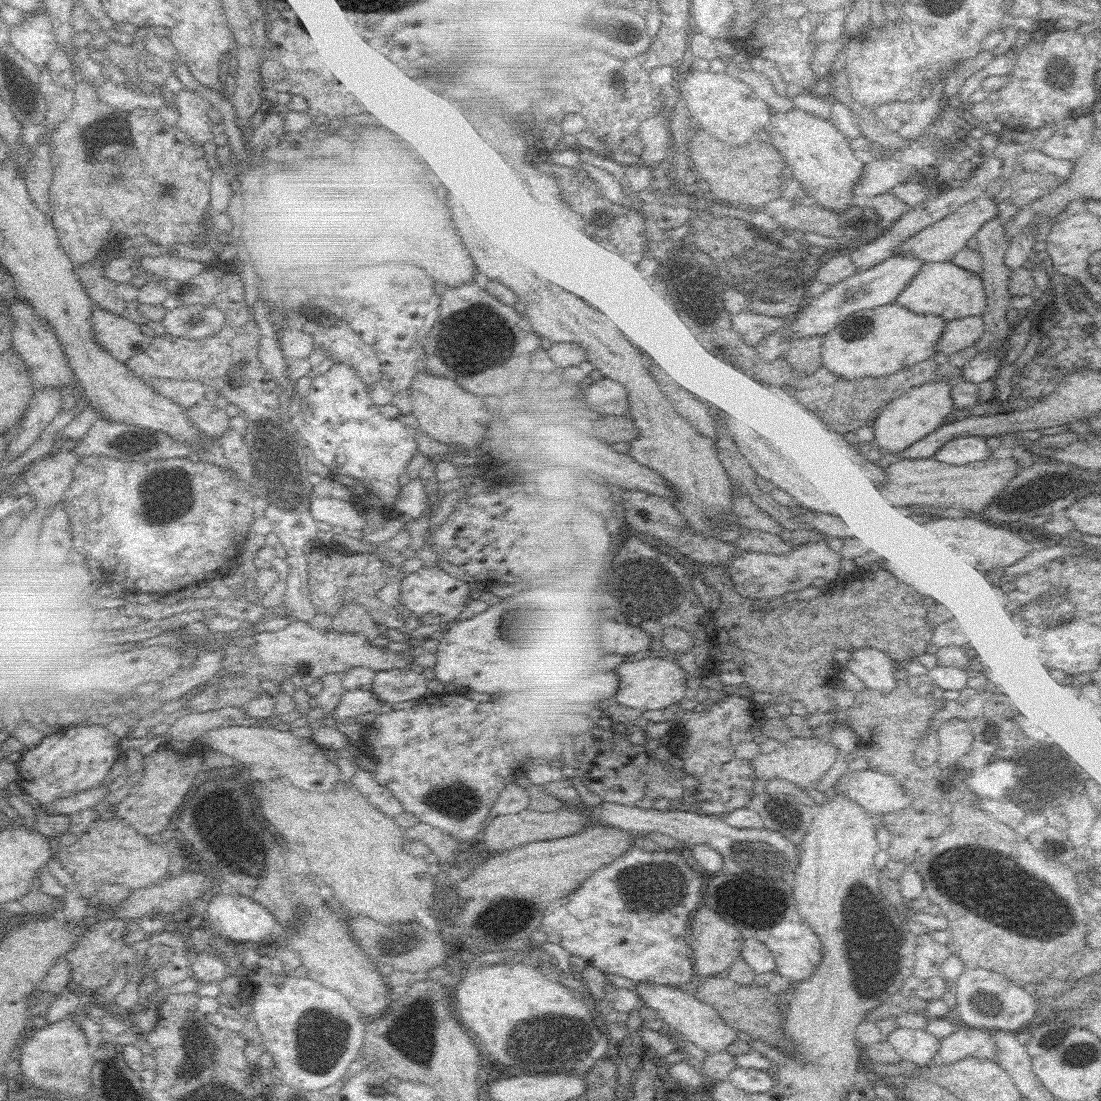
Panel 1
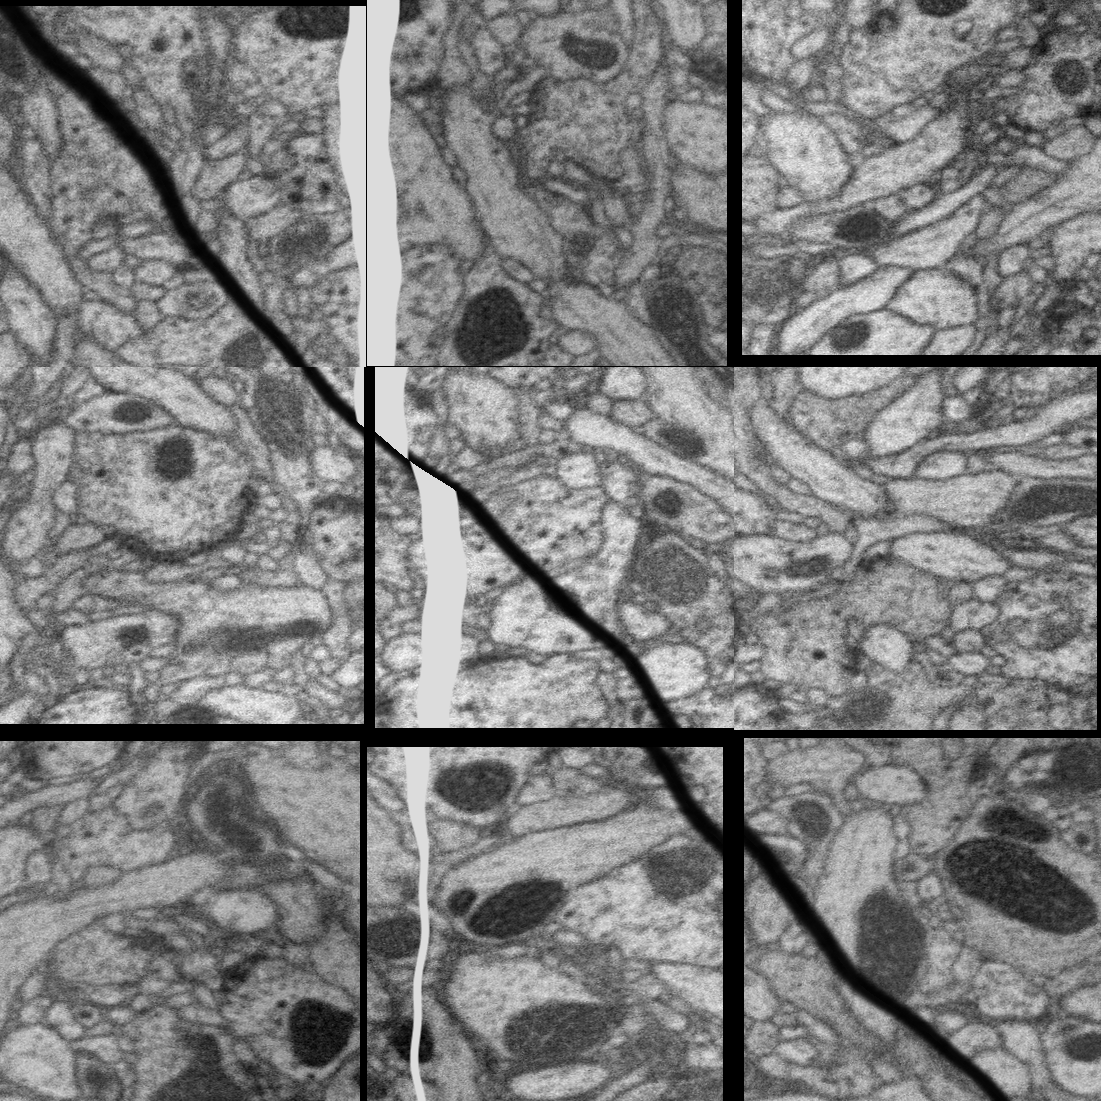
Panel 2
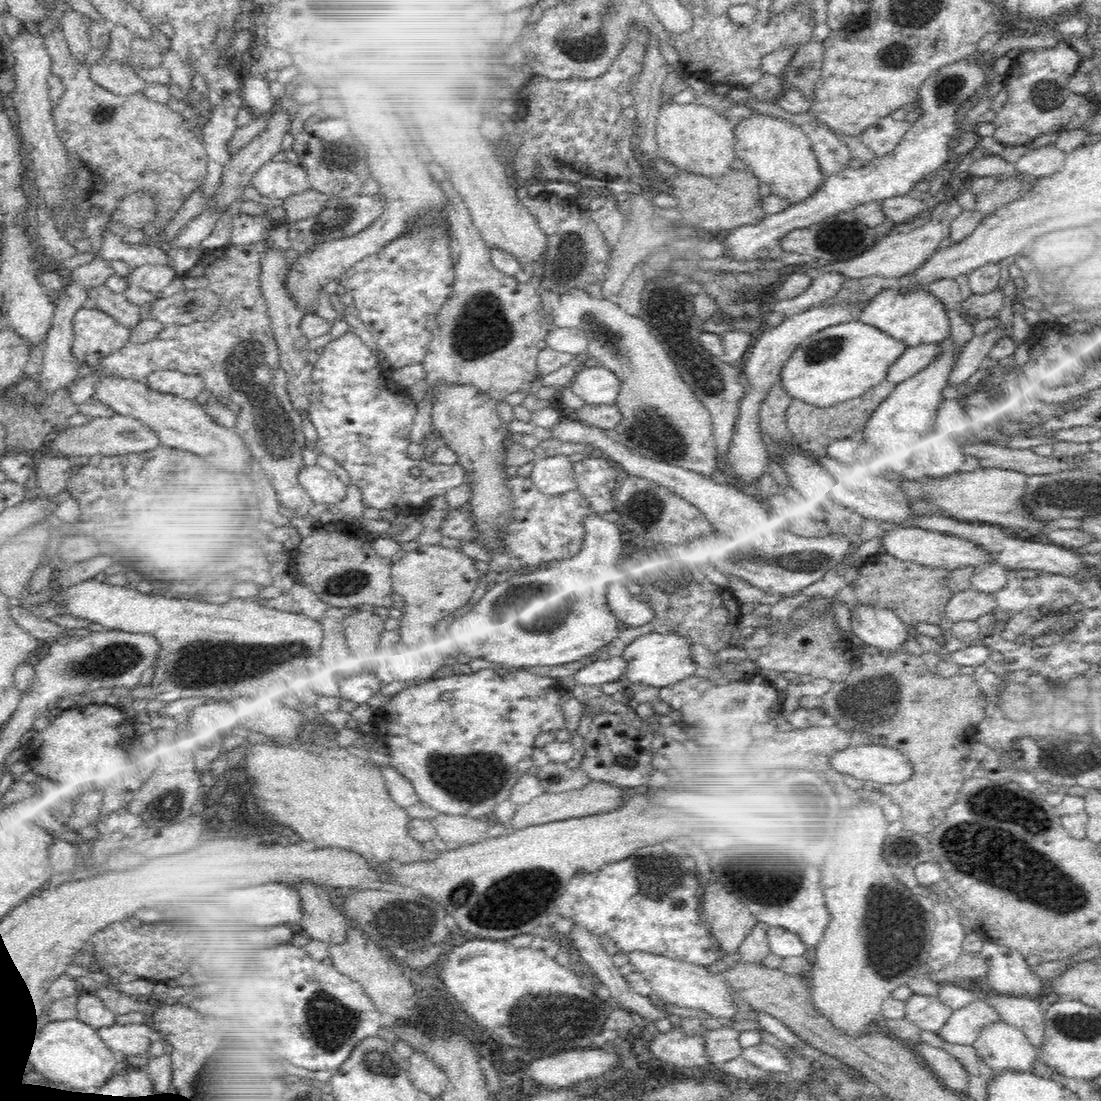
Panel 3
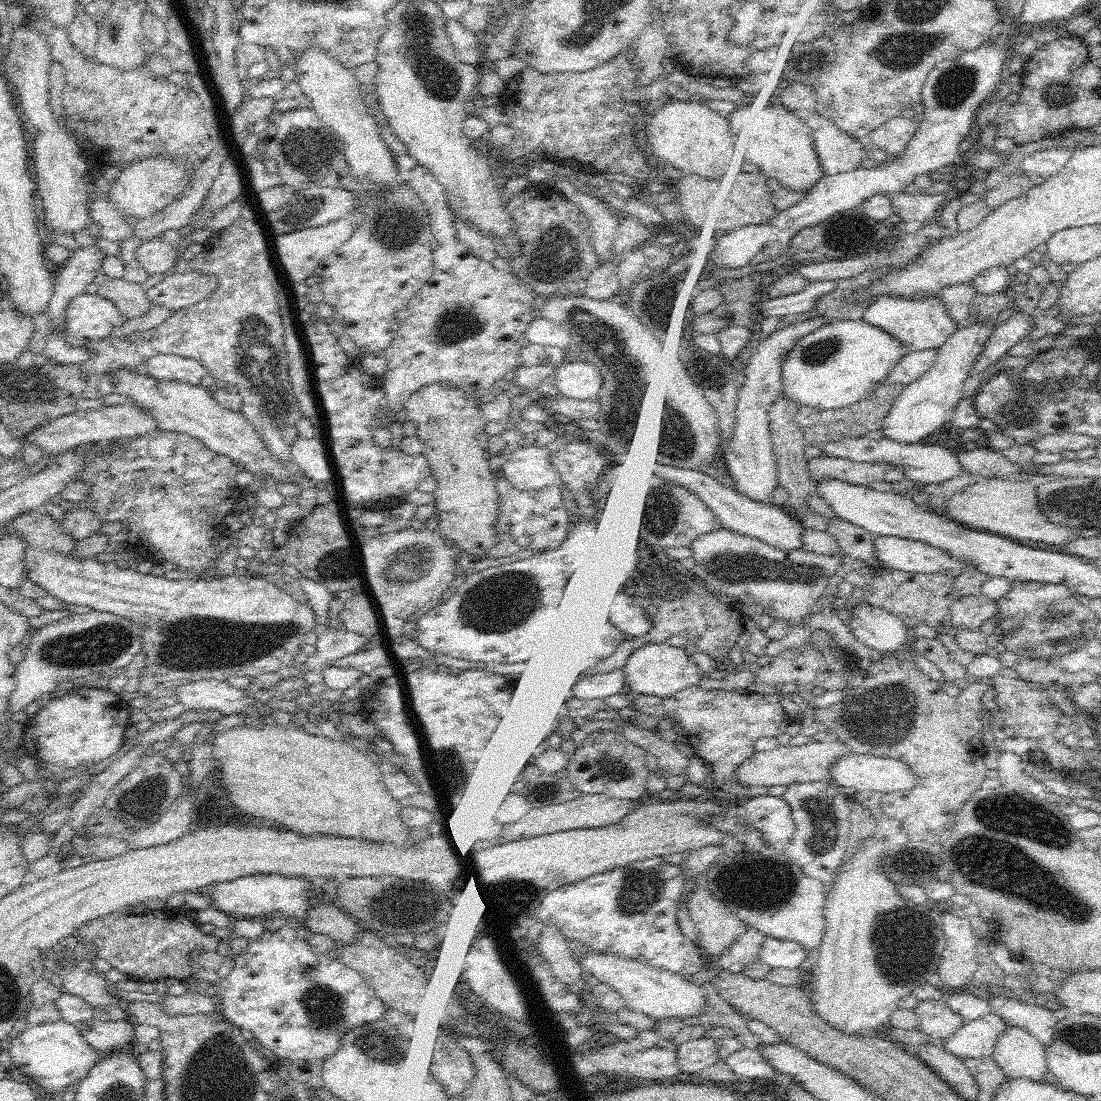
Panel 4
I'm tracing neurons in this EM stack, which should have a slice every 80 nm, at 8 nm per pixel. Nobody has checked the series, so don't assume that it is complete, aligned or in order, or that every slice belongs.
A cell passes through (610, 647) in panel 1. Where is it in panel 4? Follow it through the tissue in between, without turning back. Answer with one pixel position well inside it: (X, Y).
(633, 621)

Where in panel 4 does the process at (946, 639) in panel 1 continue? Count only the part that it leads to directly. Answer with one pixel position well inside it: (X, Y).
(968, 614)

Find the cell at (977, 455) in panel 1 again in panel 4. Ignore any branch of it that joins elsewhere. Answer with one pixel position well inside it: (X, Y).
(926, 464)

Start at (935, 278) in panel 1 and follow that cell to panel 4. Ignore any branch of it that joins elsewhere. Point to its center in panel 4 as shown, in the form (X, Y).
(924, 324)

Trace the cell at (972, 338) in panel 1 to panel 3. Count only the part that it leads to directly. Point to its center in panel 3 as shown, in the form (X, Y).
(917, 358)

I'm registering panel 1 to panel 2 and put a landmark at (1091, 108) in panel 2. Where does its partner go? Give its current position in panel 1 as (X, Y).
(1085, 109)

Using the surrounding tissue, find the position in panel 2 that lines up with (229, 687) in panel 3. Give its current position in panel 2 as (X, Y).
(232, 665)

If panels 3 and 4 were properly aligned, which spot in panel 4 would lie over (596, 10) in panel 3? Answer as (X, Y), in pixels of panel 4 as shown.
(590, 6)

